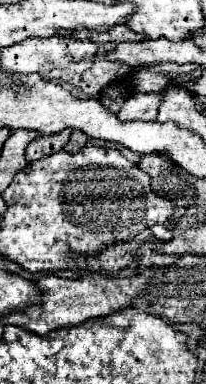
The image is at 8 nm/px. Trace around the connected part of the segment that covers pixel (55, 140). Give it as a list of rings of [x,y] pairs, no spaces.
[[[65,129],[63,133],[55,133],[55,135],[41,135],[39,139],[31,141],[27,151],[25,151],[25,157],[27,161],[37,161],[41,157],[47,157],[51,153],[57,153],[63,149],[63,145],[69,141],[69,135],[71,135],[71,129]]]

